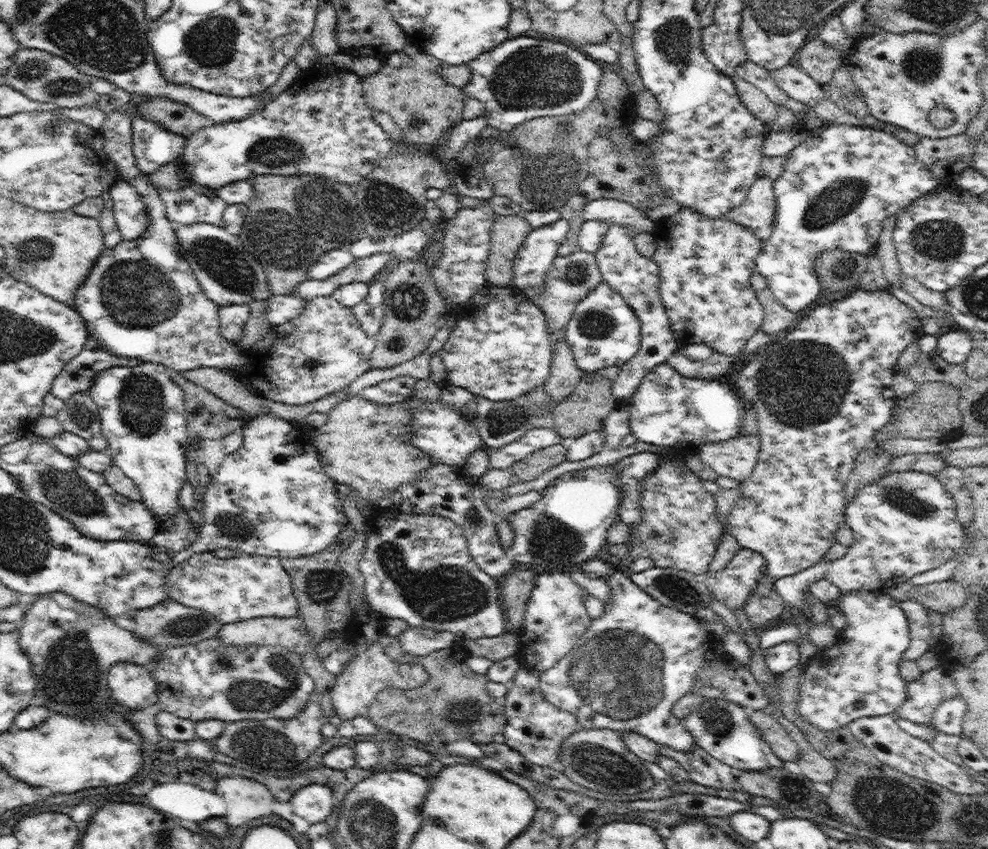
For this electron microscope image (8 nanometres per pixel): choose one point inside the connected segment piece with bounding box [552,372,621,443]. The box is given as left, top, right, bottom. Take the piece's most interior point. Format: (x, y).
(584, 410)

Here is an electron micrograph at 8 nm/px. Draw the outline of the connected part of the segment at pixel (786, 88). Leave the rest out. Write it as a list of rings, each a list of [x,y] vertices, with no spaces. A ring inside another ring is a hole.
[[[796,63],[770,71],[775,83],[789,96],[802,104],[816,106],[825,97],[822,85],[818,84]]]

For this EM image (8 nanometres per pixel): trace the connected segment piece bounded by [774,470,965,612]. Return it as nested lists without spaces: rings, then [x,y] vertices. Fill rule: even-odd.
[[[916,470],[886,472],[880,480],[867,484],[858,490],[855,498],[847,501],[844,520],[853,531],[853,543],[847,553],[838,560],[825,564],[812,565],[796,574],[775,579],[774,587],[782,597],[783,606],[791,606],[807,612],[807,592],[811,593],[810,583],[825,578],[834,583],[843,593],[854,591],[876,591],[888,589],[895,584],[910,580],[917,574],[938,568],[948,562],[963,546],[965,528],[957,520],[957,504],[946,487],[935,475]]]

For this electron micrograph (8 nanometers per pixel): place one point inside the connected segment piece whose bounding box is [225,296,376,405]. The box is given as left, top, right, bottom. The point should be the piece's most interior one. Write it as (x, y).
(325, 349)

